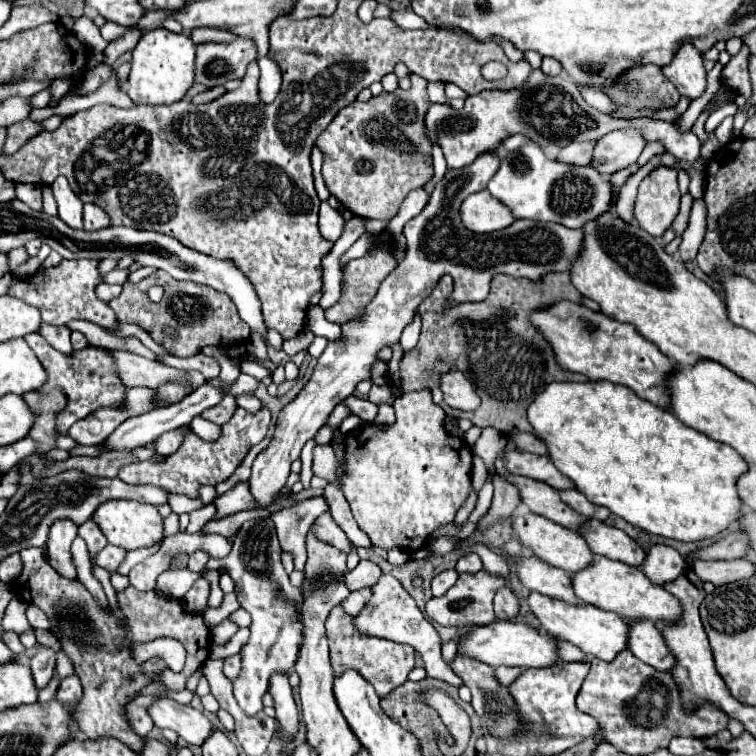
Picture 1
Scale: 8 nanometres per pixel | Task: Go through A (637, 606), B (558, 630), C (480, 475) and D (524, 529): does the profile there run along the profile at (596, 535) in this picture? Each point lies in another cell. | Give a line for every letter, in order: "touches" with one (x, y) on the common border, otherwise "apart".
A: touches (617, 560)
B: apart
C: apart
D: touches (585, 542)

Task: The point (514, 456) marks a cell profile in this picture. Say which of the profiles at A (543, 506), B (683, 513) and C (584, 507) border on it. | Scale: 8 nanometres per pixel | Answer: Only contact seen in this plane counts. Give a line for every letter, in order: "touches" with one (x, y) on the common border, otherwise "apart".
A: touches (525, 476)
B: touches (561, 472)
C: touches (566, 487)

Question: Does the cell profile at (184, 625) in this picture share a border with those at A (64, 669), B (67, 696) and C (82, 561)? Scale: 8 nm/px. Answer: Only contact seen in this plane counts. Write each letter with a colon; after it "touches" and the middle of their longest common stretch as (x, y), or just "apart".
A: touches (69, 660)
B: touches (81, 688)
C: touches (91, 591)

